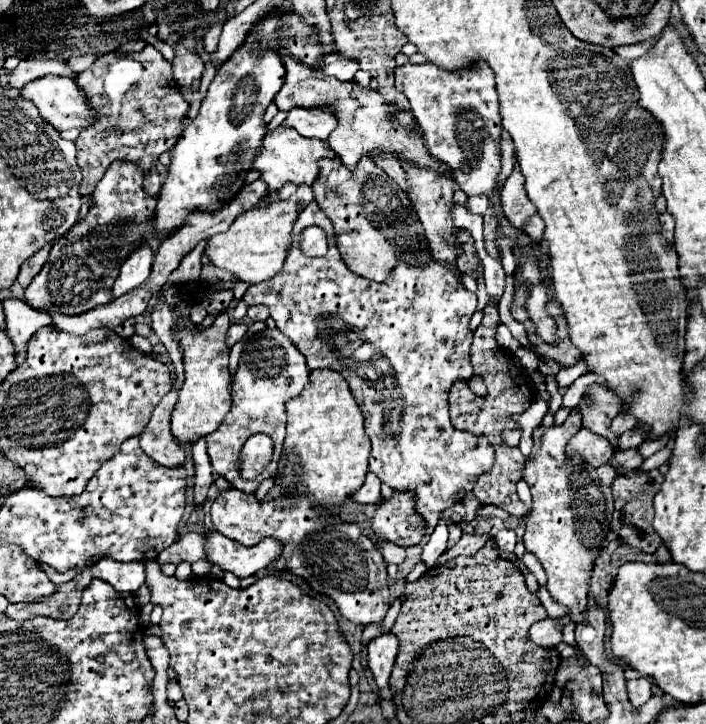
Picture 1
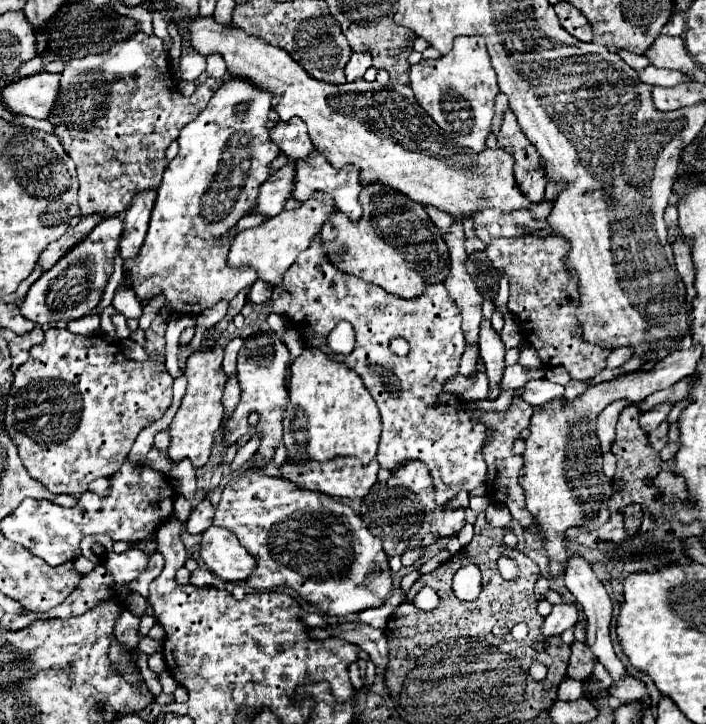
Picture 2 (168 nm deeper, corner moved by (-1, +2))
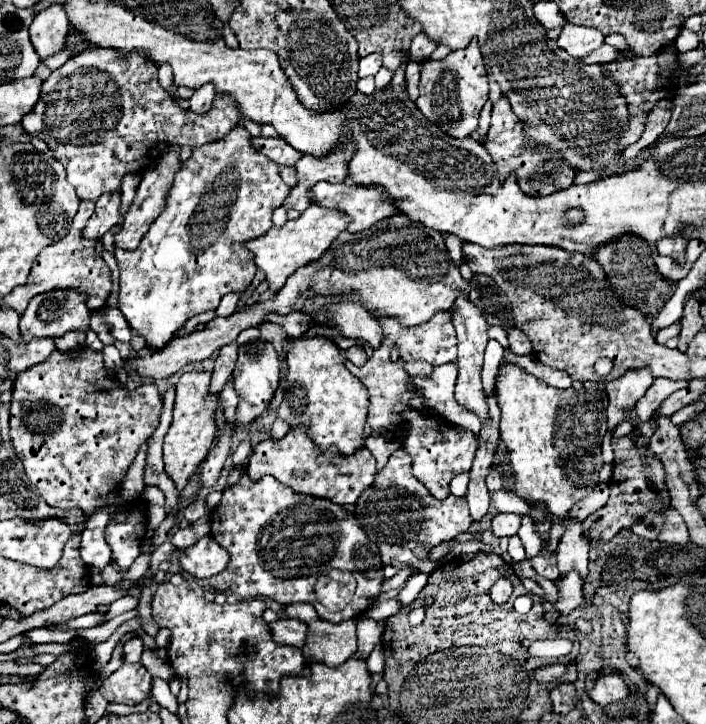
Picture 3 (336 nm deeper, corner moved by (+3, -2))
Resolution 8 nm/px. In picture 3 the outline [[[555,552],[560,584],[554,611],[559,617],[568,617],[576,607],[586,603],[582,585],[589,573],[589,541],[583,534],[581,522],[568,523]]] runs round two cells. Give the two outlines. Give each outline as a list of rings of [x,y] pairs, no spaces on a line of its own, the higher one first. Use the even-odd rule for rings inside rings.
[[[581,522],[568,523],[555,552],[560,576],[578,572],[581,581],[586,582],[589,573],[589,541],[583,534]]]
[[[569,572],[566,576],[560,576],[558,585],[558,601],[554,604],[555,612],[559,617],[568,617],[576,607],[586,603],[584,600],[583,581],[578,572]]]

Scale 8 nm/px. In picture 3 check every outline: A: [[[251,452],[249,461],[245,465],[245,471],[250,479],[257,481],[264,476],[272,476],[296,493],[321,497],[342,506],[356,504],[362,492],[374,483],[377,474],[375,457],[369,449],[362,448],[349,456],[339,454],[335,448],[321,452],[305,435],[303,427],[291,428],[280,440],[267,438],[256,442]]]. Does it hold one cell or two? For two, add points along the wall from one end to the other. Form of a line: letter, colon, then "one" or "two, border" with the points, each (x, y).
A: one

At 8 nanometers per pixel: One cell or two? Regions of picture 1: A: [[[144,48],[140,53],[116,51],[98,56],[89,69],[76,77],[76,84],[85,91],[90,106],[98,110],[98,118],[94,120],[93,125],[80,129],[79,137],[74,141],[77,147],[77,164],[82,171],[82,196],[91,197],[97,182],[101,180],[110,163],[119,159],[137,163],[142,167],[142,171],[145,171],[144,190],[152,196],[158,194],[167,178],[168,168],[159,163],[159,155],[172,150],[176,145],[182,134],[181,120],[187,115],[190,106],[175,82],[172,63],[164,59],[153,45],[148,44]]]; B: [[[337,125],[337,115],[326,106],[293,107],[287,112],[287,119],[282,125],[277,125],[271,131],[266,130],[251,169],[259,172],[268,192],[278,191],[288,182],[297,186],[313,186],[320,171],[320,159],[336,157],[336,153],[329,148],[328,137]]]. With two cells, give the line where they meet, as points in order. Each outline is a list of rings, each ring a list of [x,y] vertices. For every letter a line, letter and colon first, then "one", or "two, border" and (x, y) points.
A: one
B: two, border (282, 125), (290, 126), (305, 137), (320, 138), (327, 142)

